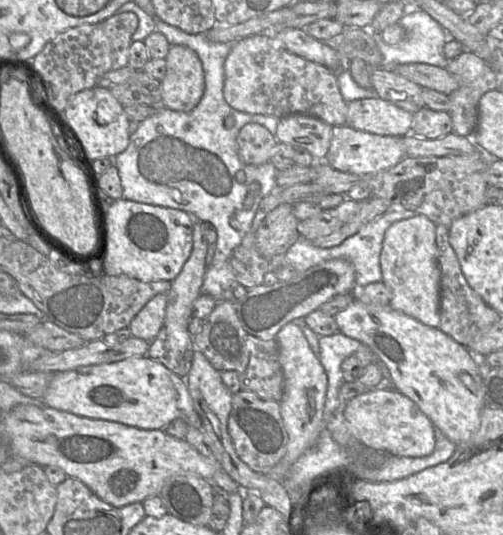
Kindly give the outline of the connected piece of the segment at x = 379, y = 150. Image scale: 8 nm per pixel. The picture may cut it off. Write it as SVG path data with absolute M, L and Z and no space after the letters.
M342 125L333 126L330 148L324 161L342 172L367 174L392 168L405 157L404 137L382 136Z

